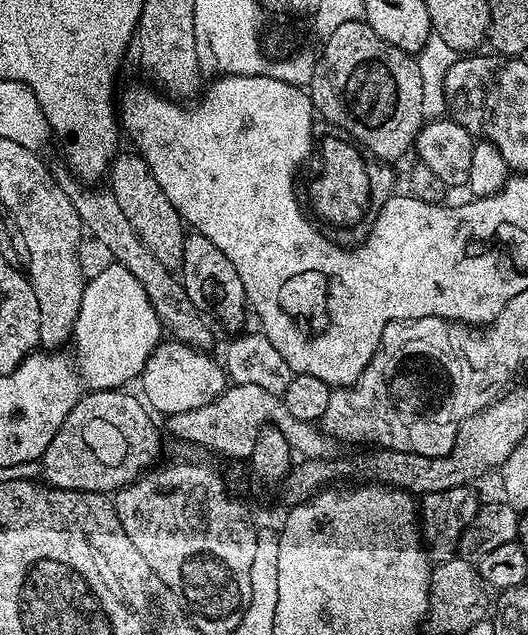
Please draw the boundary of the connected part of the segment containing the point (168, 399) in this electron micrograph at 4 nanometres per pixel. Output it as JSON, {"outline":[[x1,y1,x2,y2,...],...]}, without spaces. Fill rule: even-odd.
{"outline":[[172,338,158,344,150,354,139,377,139,385,145,391,143,400,154,413,162,412,165,418,183,414,187,410,199,410,207,402,215,402,227,387,226,370,204,351,188,348]]}

